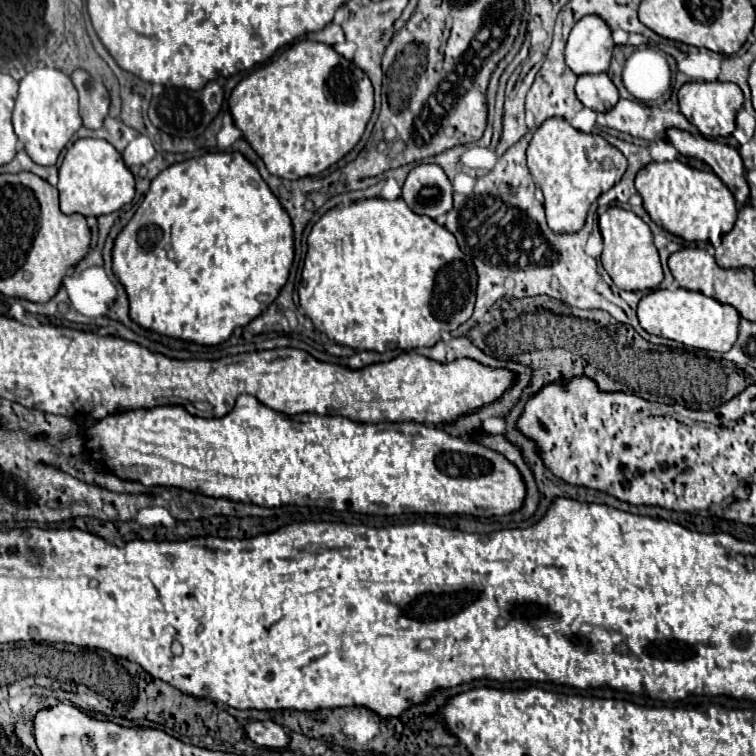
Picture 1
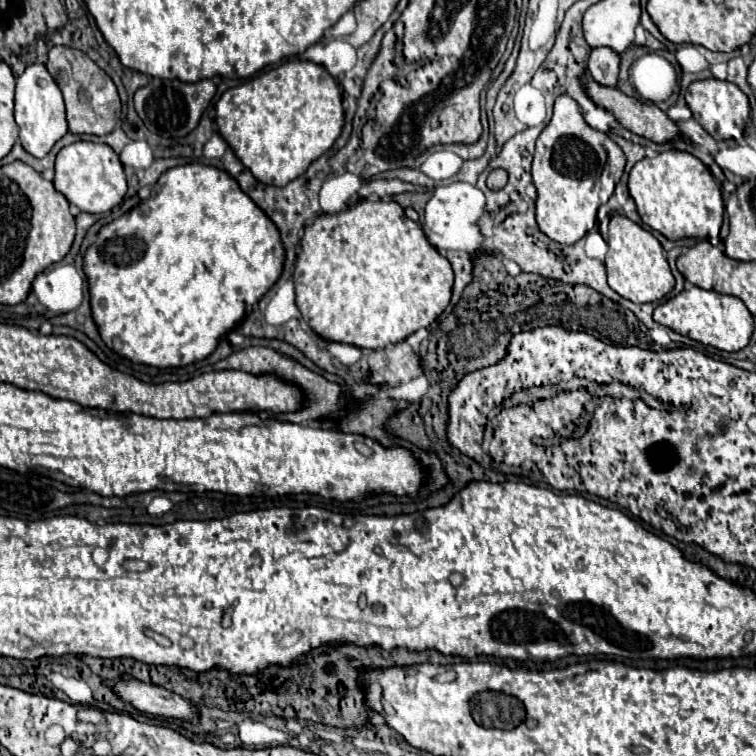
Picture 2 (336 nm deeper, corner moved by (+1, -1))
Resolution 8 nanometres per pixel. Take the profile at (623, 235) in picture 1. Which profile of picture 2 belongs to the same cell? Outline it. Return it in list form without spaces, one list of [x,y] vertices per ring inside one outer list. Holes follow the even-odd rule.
[[[613,216],[609,222],[607,244],[609,244],[609,252],[605,256],[607,280],[609,280],[609,286],[619,296],[623,296],[635,304],[643,304],[643,302],[661,300],[675,288],[675,278],[667,264],[663,246],[651,232],[643,230],[639,224],[631,222],[625,216]]]

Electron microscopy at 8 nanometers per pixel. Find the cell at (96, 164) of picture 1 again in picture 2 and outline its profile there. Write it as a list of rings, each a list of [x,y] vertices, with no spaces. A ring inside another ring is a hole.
[[[85,140],[73,142],[71,146],[59,150],[55,158],[53,184],[81,212],[91,212],[91,214],[101,214],[111,210],[123,200],[127,192],[127,180],[119,156],[107,144],[95,144]]]

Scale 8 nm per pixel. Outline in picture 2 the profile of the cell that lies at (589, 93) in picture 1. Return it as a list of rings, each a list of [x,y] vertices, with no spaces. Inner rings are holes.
[[[593,48],[587,72],[595,82],[613,88],[617,84],[619,74],[619,54],[611,52],[611,48]]]

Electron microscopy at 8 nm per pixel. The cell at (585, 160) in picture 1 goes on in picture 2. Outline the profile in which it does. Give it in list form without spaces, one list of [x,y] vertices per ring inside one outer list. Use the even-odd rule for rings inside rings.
[[[557,96],[553,118],[539,134],[533,156],[539,228],[559,244],[575,244],[581,240],[595,226],[597,210],[611,198],[623,168],[623,150],[605,132],[585,122],[579,104],[571,96]]]

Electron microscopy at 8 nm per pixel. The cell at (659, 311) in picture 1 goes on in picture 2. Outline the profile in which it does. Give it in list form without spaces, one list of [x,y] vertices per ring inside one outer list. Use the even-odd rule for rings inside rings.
[[[693,286],[691,290],[683,290],[681,294],[667,300],[665,304],[659,304],[655,308],[653,318],[661,326],[667,326],[677,334],[689,336],[691,340],[709,344],[725,352],[737,352],[745,348],[753,334],[753,316],[737,296],[725,296],[697,286]]]

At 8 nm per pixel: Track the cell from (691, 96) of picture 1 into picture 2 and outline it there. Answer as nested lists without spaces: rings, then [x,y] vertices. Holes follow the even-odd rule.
[[[717,78],[695,80],[685,92],[685,100],[693,118],[715,138],[715,140],[739,140],[743,136],[745,124],[749,120],[749,100],[747,96],[731,82],[723,82]]]

